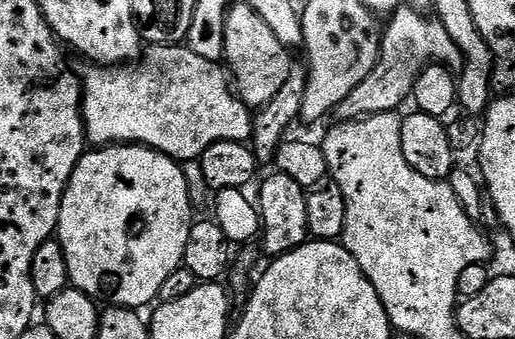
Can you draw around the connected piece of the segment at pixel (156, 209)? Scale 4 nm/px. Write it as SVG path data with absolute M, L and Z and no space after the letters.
M112 143L103 148L95 147L84 152L67 184L67 190L63 196L61 211L59 212L59 227L57 230L57 240L59 246L65 251L65 263L69 267L70 284L100 302L107 301L103 303L121 305L125 309L136 311L142 310L142 305L149 304L151 300L154 302L158 298L161 283L165 283L165 279L169 279L169 275L173 275L173 271L181 268L185 255L185 243L189 243L189 231L193 224L191 212L193 212L193 206L187 180L183 174L183 165L173 160L173 158L166 157L164 153L159 153L156 149L148 149L145 145L134 143Z

